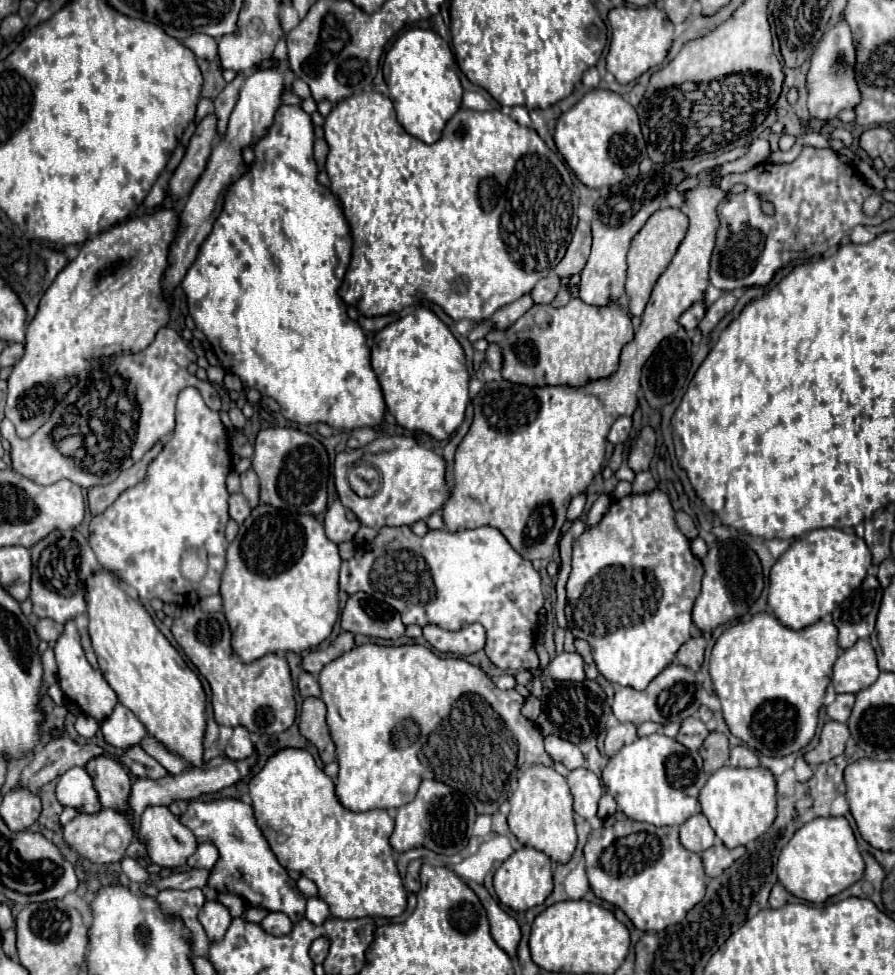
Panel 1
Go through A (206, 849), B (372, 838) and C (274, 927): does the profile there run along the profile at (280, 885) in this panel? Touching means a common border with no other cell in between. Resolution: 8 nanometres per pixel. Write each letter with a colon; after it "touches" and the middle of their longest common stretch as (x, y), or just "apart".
A: touches (216, 847)
B: touches (266, 839)
C: touches (283, 913)

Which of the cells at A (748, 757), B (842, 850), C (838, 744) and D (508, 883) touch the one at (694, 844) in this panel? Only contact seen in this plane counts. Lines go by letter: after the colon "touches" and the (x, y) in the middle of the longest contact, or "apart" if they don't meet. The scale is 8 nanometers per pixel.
A: apart
B: apart
C: apart
D: apart

